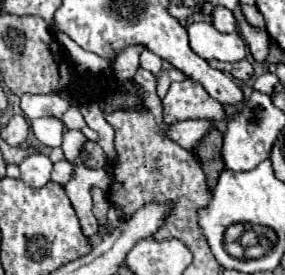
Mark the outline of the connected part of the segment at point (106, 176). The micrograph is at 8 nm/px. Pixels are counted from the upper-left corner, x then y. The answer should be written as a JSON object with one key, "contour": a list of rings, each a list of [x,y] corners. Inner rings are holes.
{"contour":[[[80,150],[78,158],[74,160],[74,172],[72,172],[72,178],[68,180],[68,184],[64,186],[76,214],[78,214],[78,220],[80,220],[80,226],[82,226],[82,232],[88,236],[88,238],[98,238],[98,220],[94,218],[92,214],[92,196],[90,196],[90,190],[96,186],[96,188],[108,188],[114,178],[112,178],[112,172],[110,172],[110,164],[106,164],[104,168],[90,168],[86,166],[86,158],[88,154],[84,150]]]}

